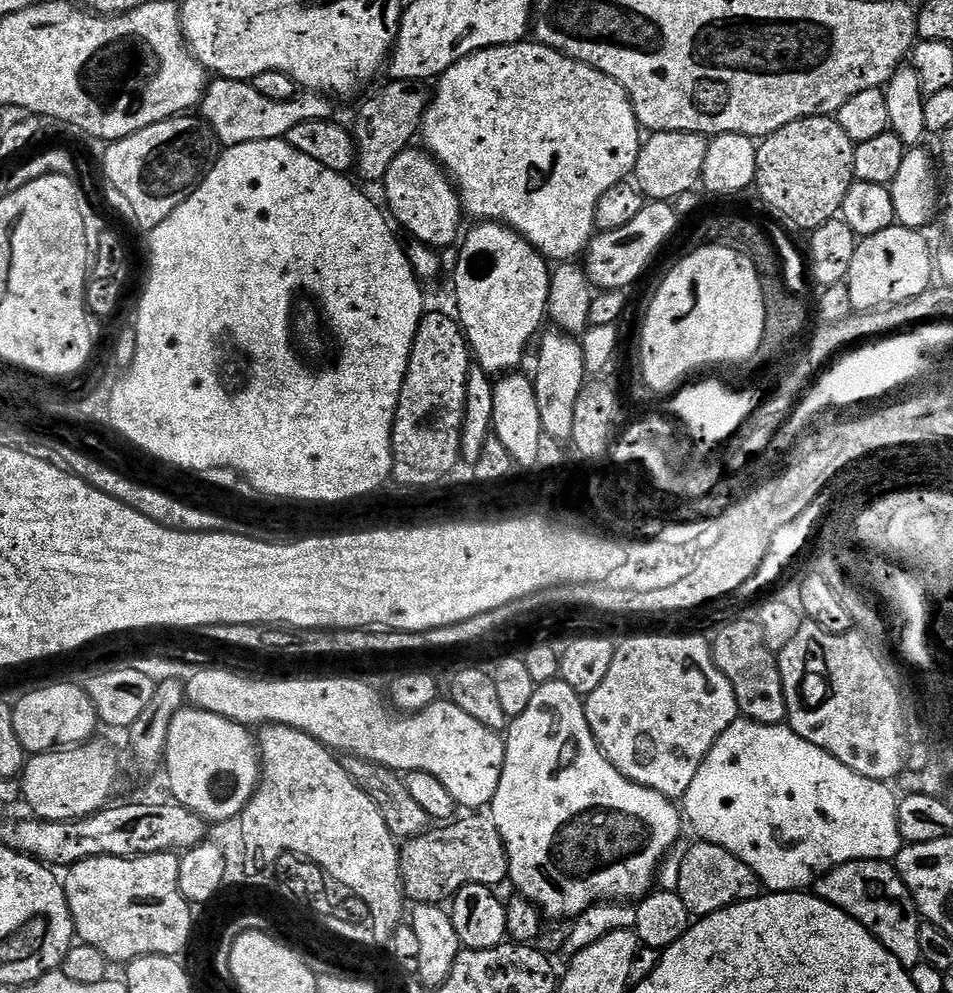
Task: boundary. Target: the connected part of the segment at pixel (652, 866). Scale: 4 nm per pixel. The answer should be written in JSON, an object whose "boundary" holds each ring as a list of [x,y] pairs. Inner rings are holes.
{"boundary":[[[557,678],[545,684],[537,684],[530,706],[526,706],[523,714],[515,717],[506,729],[502,778],[498,782],[498,790],[490,805],[490,818],[506,846],[510,884],[513,884],[517,888],[515,891],[529,903],[535,905],[547,919],[549,916],[552,919],[550,921],[560,922],[563,921],[560,920],[563,916],[568,916],[567,918],[581,916],[587,908],[592,908],[595,904],[635,901],[637,898],[643,897],[653,887],[660,865],[681,839],[679,836],[682,812],[677,805],[675,808],[672,804],[675,803],[669,797],[634,783],[608,761],[606,754],[600,749],[590,730],[590,722],[586,722],[584,700],[574,690],[570,690],[570,686],[566,686],[564,680]]]}

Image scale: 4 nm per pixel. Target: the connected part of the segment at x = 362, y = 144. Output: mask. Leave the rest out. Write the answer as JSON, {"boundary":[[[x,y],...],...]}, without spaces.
{"boundary":[[[392,80],[377,96],[372,96],[356,116],[354,139],[356,141],[356,167],[364,180],[383,181],[390,162],[417,139],[430,103],[430,92],[423,83],[410,80]]]}

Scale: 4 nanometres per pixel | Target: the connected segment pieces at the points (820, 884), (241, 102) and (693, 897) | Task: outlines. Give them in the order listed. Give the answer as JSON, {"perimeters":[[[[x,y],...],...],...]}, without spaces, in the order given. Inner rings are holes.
{"perimeters":[[[[855,860],[840,864],[816,881],[814,892],[866,926],[866,930],[870,930],[870,934],[874,934],[874,938],[878,938],[878,942],[882,942],[882,946],[886,946],[886,950],[890,950],[890,954],[894,954],[894,958],[898,958],[904,968],[911,970],[921,963],[918,938],[922,917],[916,911],[916,903],[907,886],[891,863],[882,860]]],[[[213,79],[204,91],[204,98],[198,105],[199,115],[216,131],[221,145],[245,144],[246,142],[266,142],[283,140],[298,126],[298,122],[311,120],[331,120],[333,101],[319,92],[301,91],[286,102],[274,102],[254,90],[250,82],[242,80]]],[[[696,842],[682,858],[681,873],[676,891],[679,892],[686,910],[693,917],[709,916],[731,904],[741,904],[761,895],[762,885],[758,874],[746,866],[730,850],[707,842]]]]}

